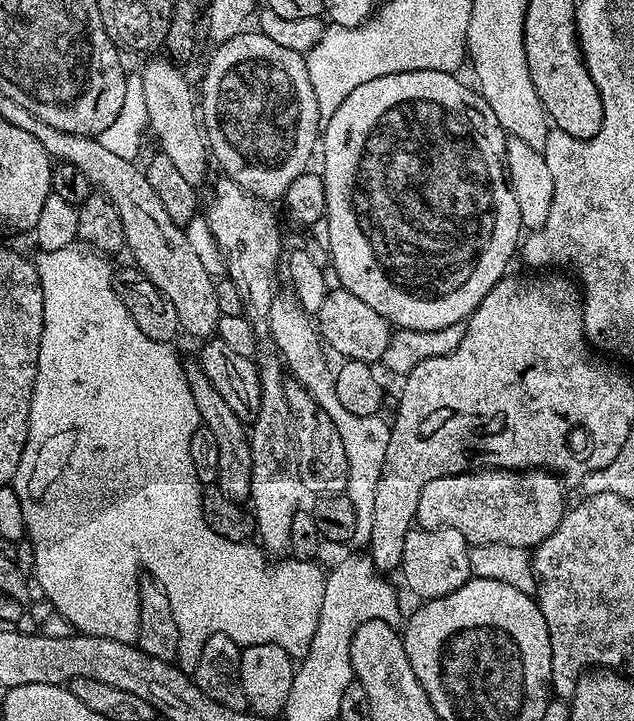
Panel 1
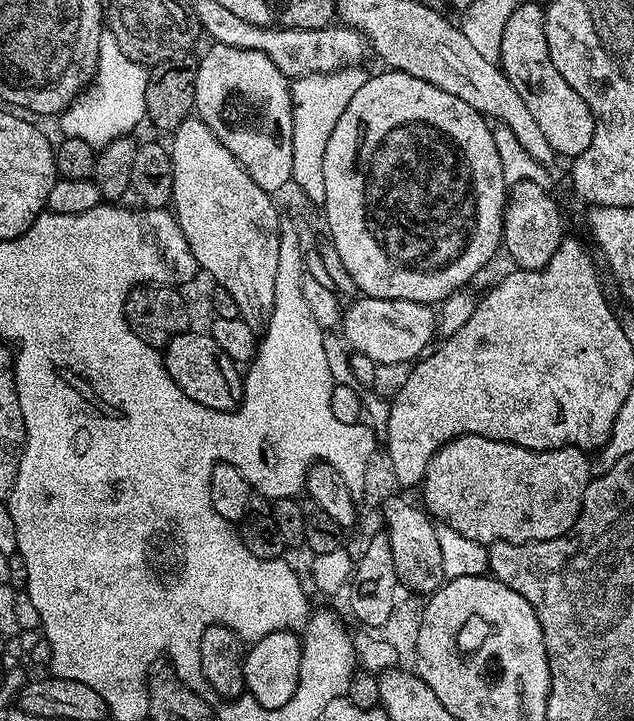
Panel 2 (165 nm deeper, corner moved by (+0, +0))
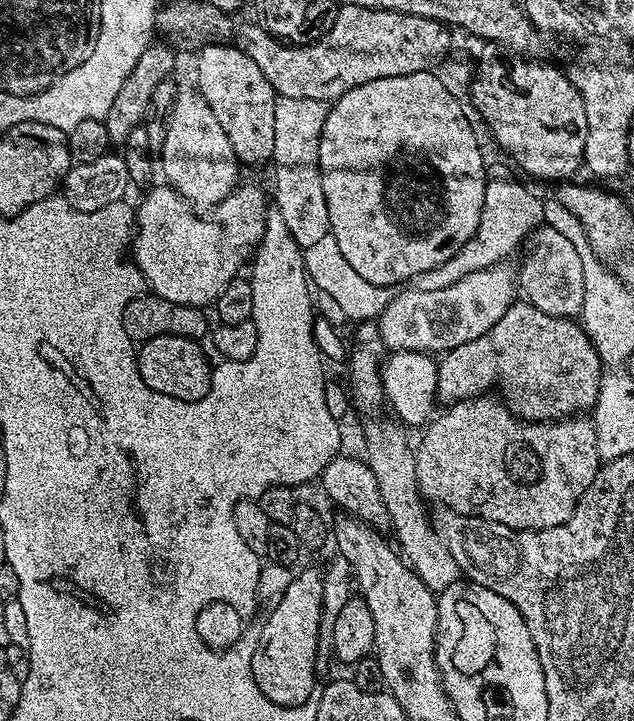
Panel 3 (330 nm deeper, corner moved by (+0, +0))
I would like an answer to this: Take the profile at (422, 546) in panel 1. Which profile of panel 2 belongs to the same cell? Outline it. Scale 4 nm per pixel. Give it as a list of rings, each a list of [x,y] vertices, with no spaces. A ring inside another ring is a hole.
[[[392,496],[384,504],[386,535],[394,558],[397,581],[407,591],[417,594],[431,594],[445,583],[442,553],[438,544],[437,525],[423,507],[415,508],[400,496]]]

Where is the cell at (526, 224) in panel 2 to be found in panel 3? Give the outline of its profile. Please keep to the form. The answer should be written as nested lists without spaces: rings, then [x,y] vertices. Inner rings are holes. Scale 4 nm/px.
[[[541,226],[532,232],[528,253],[518,264],[518,288],[523,299],[542,314],[558,318],[579,317],[586,290],[582,287],[582,258],[578,250],[558,230]]]

